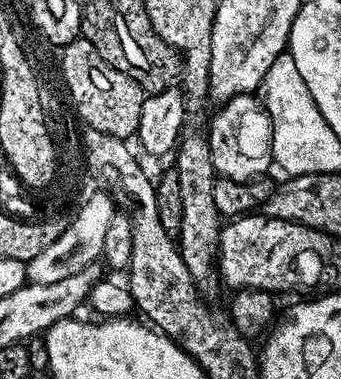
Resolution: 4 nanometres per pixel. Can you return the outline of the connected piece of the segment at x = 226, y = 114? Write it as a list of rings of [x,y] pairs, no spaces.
[[[242,94],[230,98],[218,107],[219,115],[211,122],[211,159],[219,178],[231,178],[235,182],[250,183],[259,178],[267,169],[272,169],[271,141],[273,124],[258,97]]]

